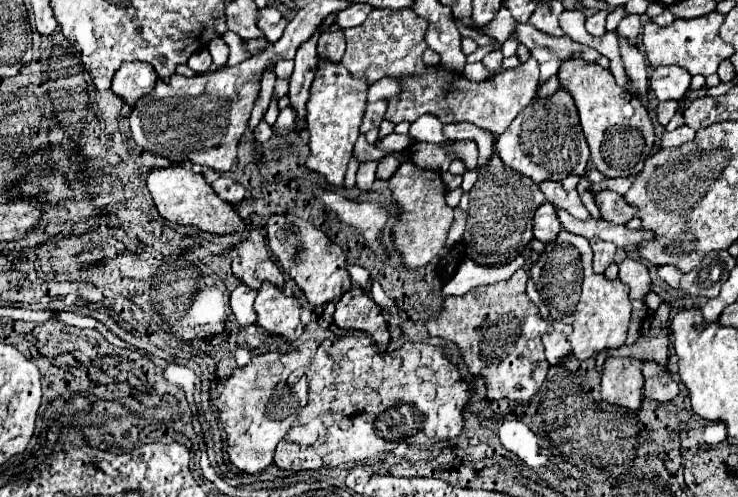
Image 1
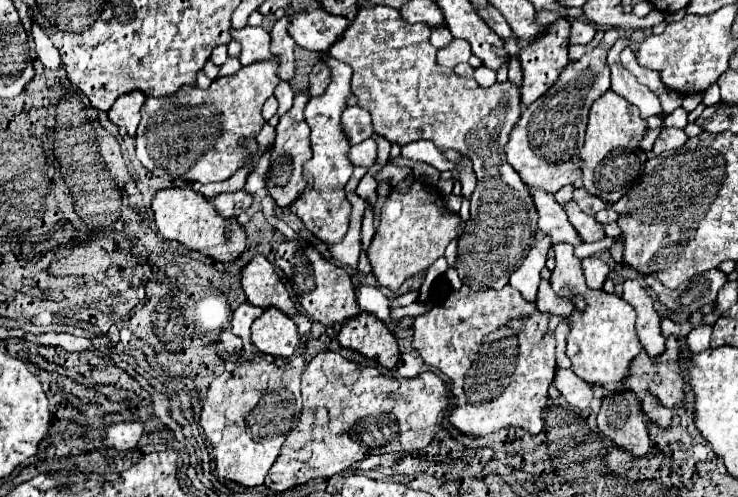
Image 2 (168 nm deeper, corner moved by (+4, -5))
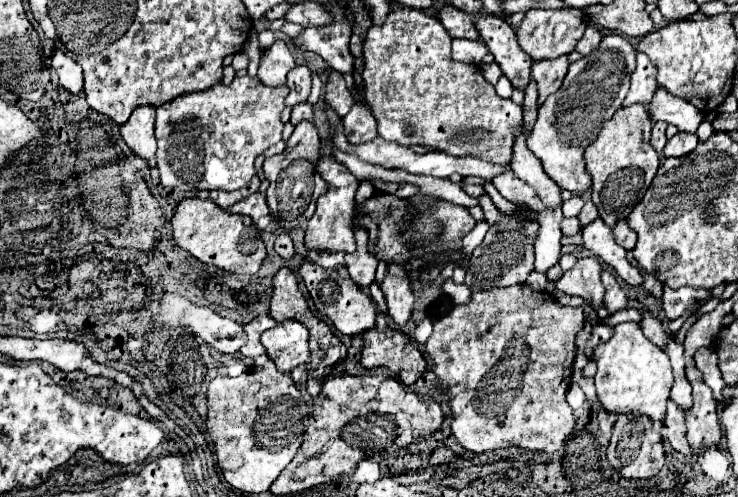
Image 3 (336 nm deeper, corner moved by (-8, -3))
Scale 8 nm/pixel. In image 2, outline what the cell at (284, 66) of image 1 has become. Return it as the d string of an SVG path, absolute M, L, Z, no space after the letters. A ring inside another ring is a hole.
M280 82L278 88L276 88L276 92L274 92L274 96L276 96L278 104L280 104L280 108L278 108L278 116L286 114L286 112L292 108L292 100L294 100L294 92L292 92L292 88L290 88L286 82Z

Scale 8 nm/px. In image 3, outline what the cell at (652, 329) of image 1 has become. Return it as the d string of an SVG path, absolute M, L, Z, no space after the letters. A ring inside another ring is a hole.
M686 352L686 378L692 384L692 408L686 412L686 426L688 426L688 442L694 452L716 446L720 442L722 430L718 424L716 414L716 398L708 384L704 382L704 374L694 364L694 352Z

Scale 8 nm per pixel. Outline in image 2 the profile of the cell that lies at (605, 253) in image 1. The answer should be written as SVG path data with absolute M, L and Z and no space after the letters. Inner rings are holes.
M584 258L582 260L582 270L584 270L584 278L586 278L586 286L600 290L608 278L608 266L598 260L598 258Z

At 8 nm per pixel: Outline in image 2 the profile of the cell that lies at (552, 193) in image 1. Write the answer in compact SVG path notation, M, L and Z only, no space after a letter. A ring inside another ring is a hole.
M574 202L566 204L564 210L566 210L566 214L570 218L570 224L574 226L574 230L580 236L582 242L596 242L596 240L602 240L606 236L602 224L598 224L592 216L584 214Z

